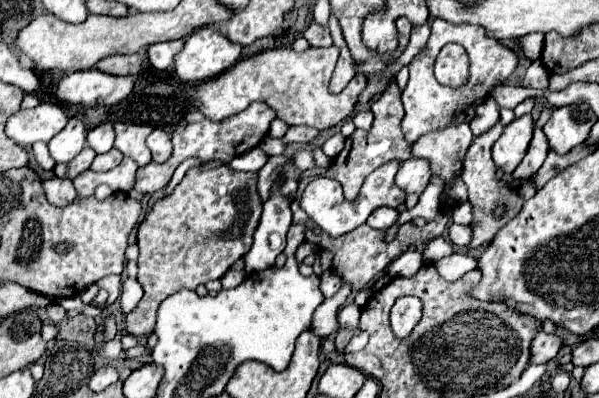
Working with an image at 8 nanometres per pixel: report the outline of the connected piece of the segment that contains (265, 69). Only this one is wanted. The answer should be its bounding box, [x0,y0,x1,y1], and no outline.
[190,46,366,130]

